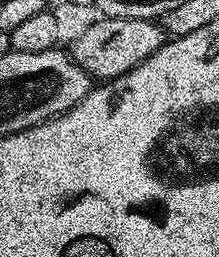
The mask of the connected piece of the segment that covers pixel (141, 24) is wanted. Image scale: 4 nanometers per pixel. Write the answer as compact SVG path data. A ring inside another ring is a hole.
M100 17L97 18L97 20L97 23L90 24L89 27L73 41L72 47L70 46L72 60L96 81L117 79L126 73L130 73L130 69L142 65L142 61L146 61L146 57L158 53L158 49L166 42L166 32L163 26L155 19L131 19L130 17L114 17L110 19Z

